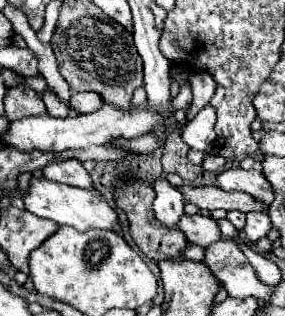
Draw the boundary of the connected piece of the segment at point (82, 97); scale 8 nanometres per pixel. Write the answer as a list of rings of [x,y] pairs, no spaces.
[[[75,92],[69,102],[77,110],[77,114],[97,112],[103,106],[103,100],[101,100],[101,96],[97,92]]]

